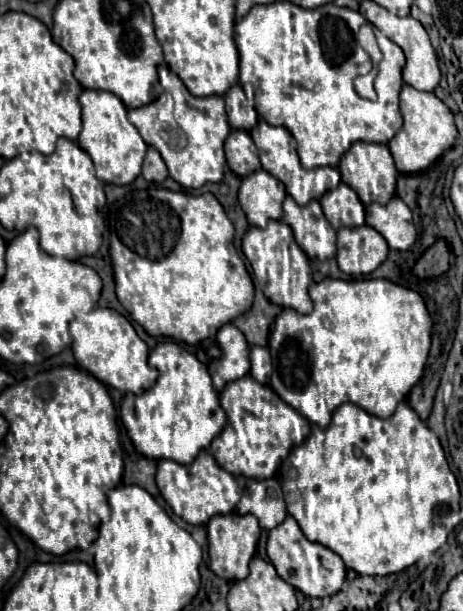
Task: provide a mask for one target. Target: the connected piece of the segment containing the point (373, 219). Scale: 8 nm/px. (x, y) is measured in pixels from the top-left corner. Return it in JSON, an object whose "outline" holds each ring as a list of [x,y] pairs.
{"outline":[[[397,196],[387,206],[369,204],[365,208],[365,224],[379,230],[391,250],[409,250],[417,240],[411,210]]]}

